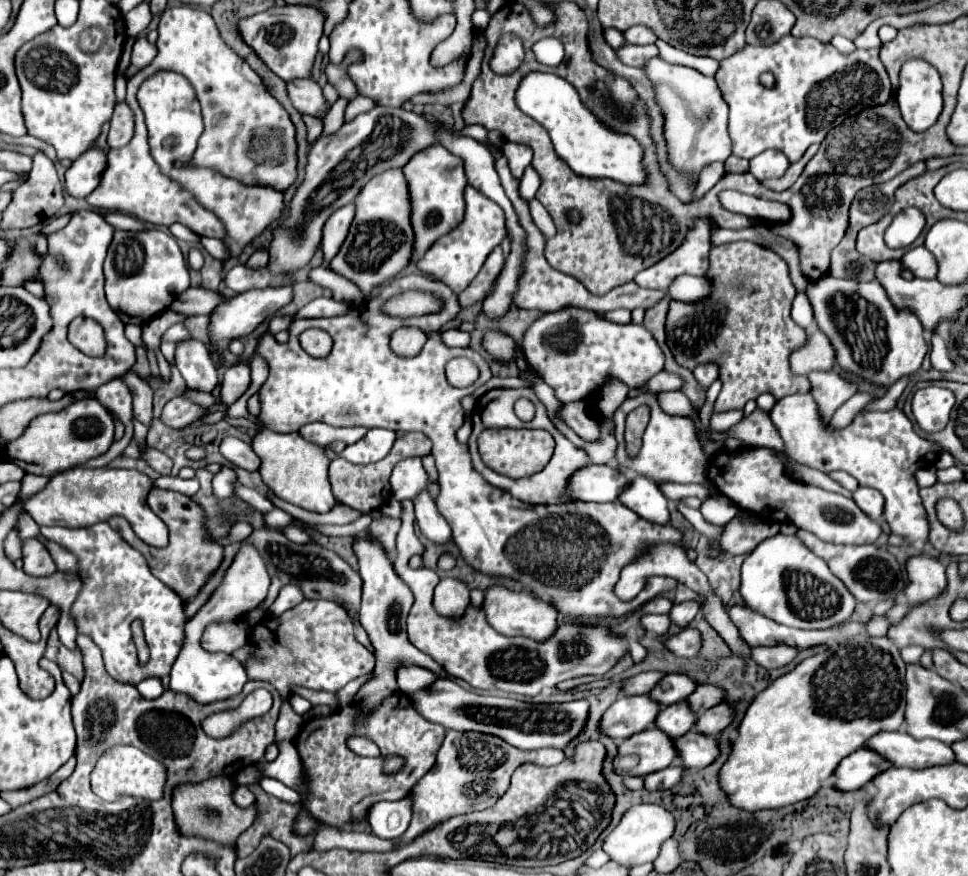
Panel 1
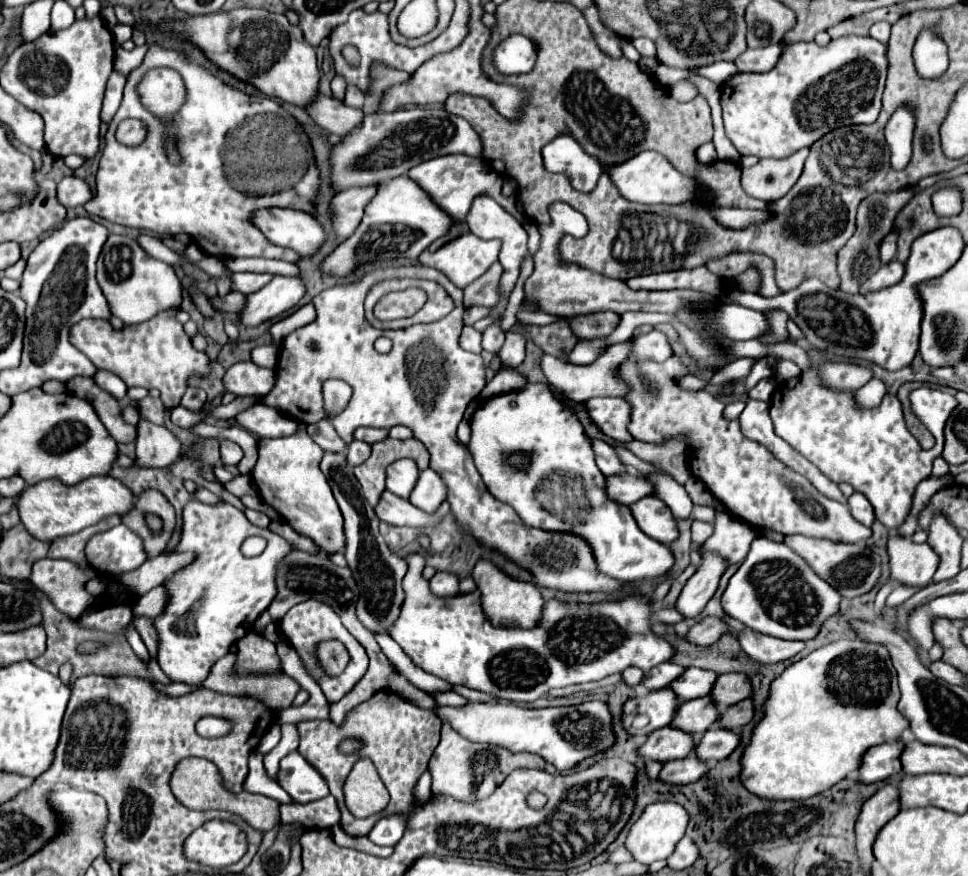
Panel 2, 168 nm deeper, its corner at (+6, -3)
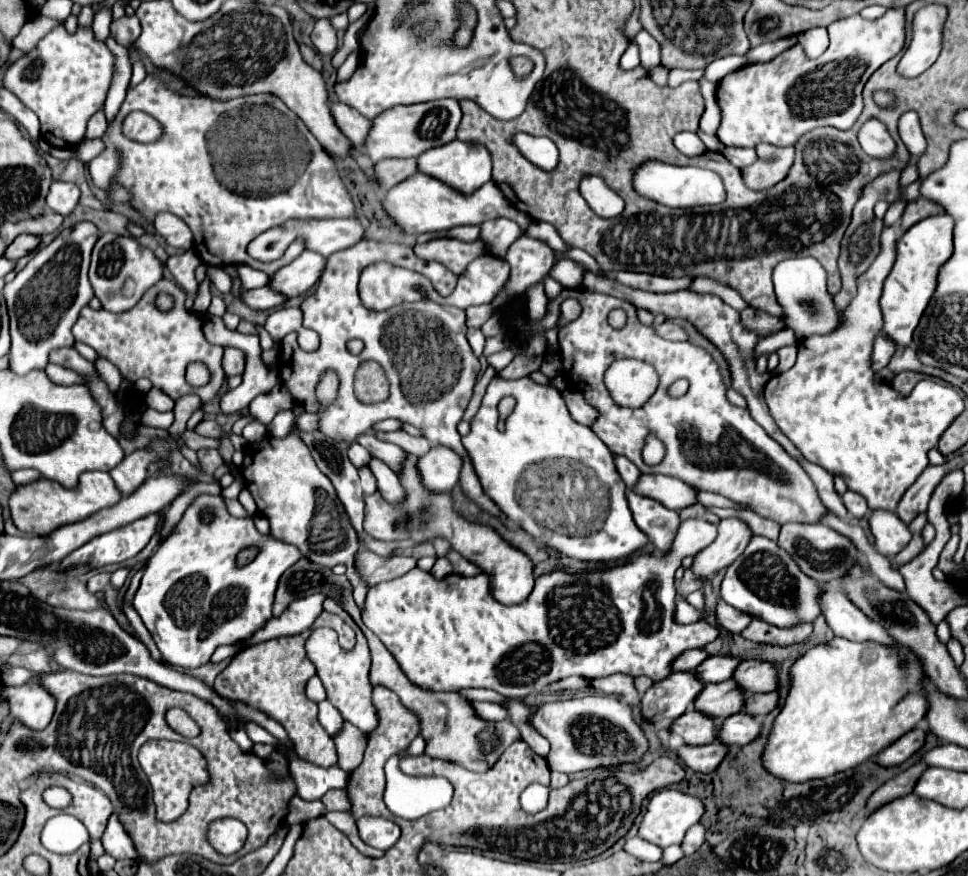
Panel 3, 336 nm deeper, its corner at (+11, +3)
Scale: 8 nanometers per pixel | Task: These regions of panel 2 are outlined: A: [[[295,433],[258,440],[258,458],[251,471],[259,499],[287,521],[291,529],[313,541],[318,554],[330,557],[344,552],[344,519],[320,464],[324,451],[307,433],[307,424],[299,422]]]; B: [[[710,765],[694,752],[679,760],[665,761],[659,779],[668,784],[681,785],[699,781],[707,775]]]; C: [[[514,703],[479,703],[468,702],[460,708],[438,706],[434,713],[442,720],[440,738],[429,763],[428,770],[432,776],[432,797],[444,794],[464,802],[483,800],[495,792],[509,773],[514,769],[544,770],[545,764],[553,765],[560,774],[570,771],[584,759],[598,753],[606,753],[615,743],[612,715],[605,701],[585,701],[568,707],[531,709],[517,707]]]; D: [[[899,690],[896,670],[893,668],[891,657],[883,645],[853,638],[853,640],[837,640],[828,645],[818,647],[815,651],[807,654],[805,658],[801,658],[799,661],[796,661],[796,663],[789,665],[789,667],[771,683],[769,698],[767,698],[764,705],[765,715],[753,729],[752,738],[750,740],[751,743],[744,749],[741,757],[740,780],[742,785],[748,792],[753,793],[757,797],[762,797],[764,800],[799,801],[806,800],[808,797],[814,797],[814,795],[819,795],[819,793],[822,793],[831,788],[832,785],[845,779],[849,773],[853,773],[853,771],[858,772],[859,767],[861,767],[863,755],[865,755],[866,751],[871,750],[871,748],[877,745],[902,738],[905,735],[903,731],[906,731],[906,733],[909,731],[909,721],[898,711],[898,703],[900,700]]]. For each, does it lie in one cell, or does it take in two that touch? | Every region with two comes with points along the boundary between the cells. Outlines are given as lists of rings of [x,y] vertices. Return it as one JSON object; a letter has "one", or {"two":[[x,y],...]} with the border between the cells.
{"A":"one","B":"one","C":{"two":[[443,721],[446,721],[469,740],[501,745],[513,752],[534,752],[546,763]]},"D":"one"}

